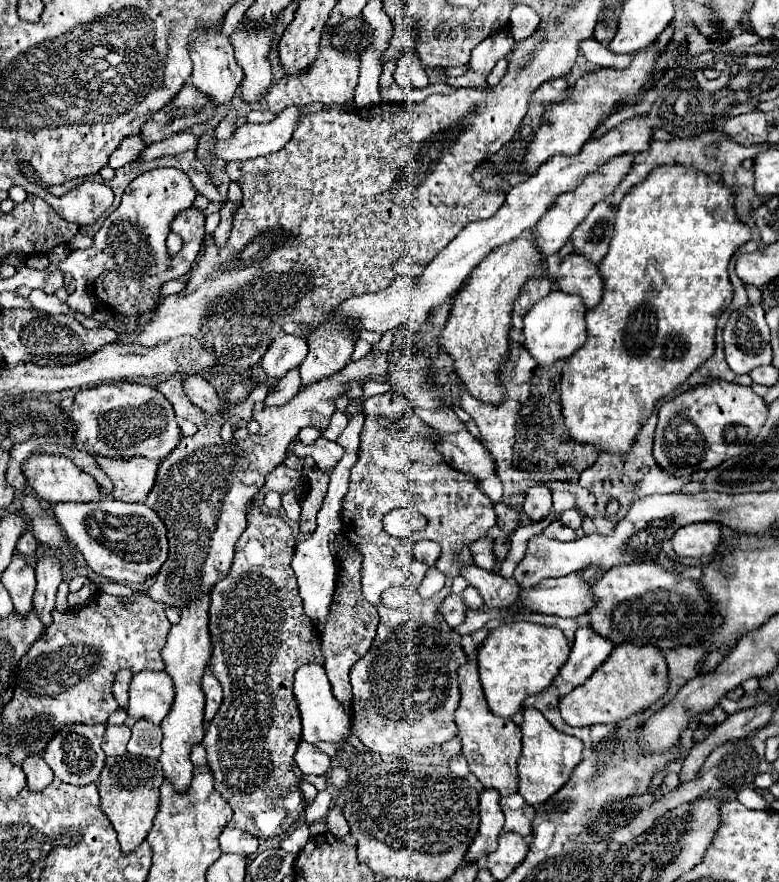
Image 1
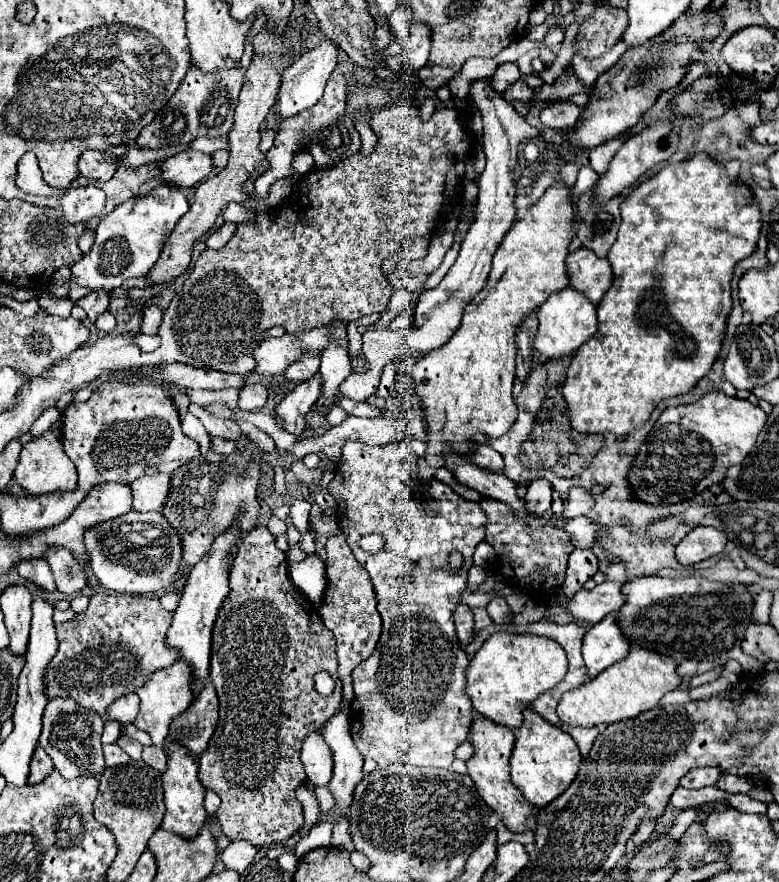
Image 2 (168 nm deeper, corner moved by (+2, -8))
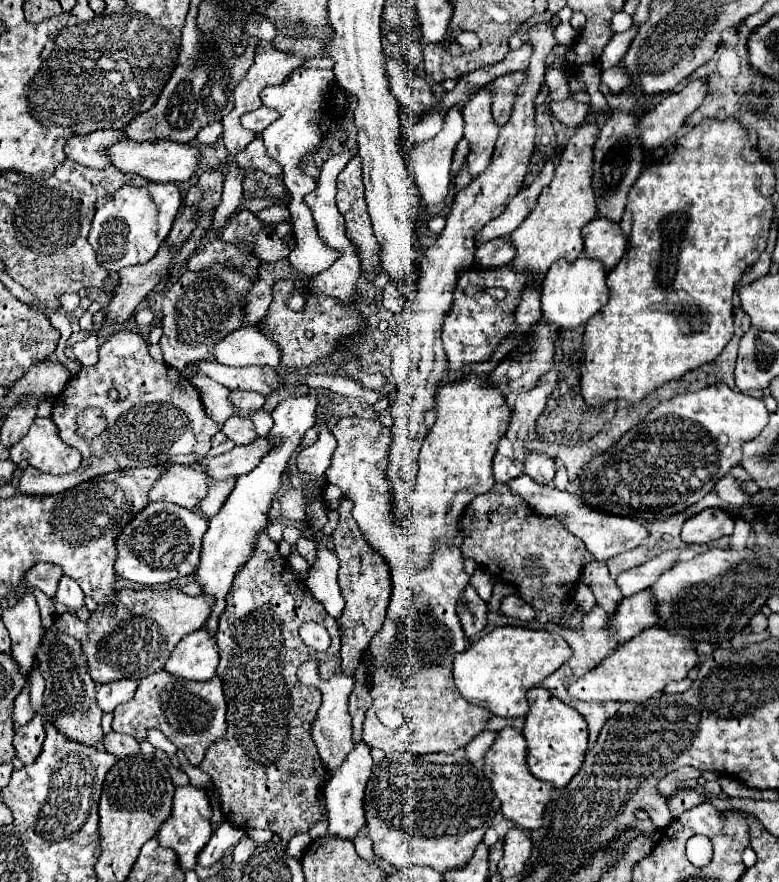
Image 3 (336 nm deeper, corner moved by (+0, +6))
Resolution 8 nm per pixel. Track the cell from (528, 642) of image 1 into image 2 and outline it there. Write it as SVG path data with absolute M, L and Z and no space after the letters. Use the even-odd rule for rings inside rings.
M499 631L491 635L469 661L465 691L477 713L493 723L515 729L523 721L523 709L529 707L535 697L555 687L565 673L565 651L553 639Z

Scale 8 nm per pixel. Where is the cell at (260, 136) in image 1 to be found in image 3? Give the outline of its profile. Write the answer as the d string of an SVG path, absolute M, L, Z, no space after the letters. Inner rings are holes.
M153 141L153 143L117 143L109 149L109 155L113 159L113 165L125 173L137 173L153 183L181 183L189 181L191 175L199 169L201 163L201 149L191 143L175 143L175 141Z

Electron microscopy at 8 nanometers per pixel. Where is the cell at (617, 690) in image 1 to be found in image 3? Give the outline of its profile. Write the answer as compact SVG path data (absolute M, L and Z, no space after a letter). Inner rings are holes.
M649 627L627 643L617 645L617 651L589 673L581 675L569 685L569 695L579 701L607 703L607 701L647 701L659 695L669 681L681 681L687 677L689 669L699 661L691 643L681 635L669 635L661 627Z

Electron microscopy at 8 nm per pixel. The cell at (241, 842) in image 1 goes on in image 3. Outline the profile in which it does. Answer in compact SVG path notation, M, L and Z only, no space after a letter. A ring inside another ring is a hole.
M243 835L241 841L233 847L233 863L237 863L237 865L245 863L253 855L253 851L255 851L255 841L251 837Z

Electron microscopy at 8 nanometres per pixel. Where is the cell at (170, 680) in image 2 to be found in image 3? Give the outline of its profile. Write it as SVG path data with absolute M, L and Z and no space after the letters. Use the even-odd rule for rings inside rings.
M199 629L187 635L169 655L163 671L187 681L209 681L217 669L217 643L215 639Z

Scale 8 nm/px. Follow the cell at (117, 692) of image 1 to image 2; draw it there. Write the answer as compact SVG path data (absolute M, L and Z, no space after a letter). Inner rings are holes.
M127 693L115 699L111 707L107 707L107 715L111 715L111 719L119 723L133 723L137 713L139 713L139 697L135 693Z

